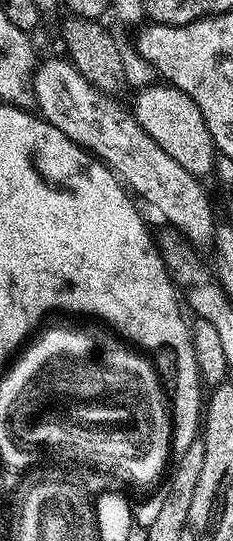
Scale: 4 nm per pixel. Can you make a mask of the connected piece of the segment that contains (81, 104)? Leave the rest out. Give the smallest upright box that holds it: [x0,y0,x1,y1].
[33,59,217,251]

